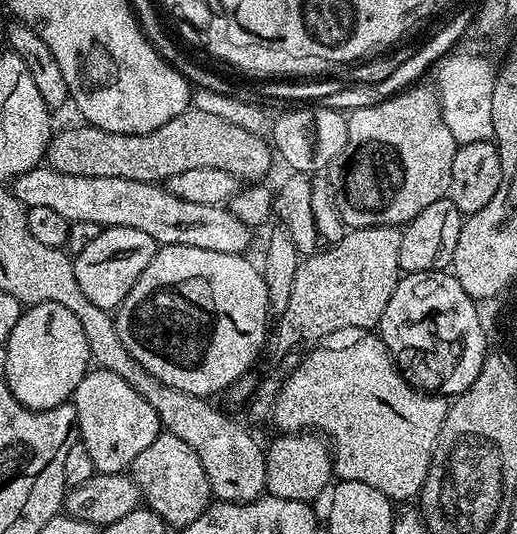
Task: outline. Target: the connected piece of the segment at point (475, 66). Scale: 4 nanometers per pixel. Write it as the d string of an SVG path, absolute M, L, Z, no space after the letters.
M459 52L445 63L439 64L436 92L442 103L442 118L452 131L455 141L470 144L485 141L493 134L492 127L492 87L494 86L495 66L490 66L489 56L480 58Z

